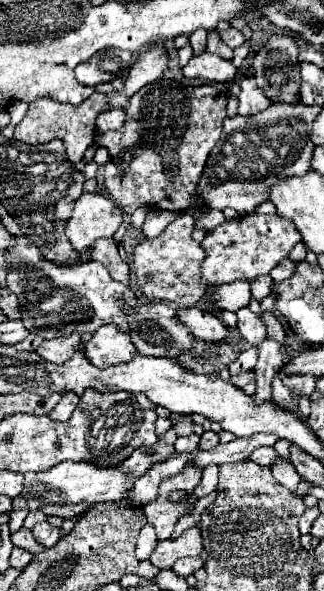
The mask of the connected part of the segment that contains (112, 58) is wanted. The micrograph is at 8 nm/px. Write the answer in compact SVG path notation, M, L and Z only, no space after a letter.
M102 49L94 53L88 61L78 65L76 79L82 85L98 85L98 83L110 83L112 79L124 79L126 69L134 63L134 55L120 49Z

